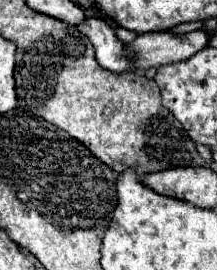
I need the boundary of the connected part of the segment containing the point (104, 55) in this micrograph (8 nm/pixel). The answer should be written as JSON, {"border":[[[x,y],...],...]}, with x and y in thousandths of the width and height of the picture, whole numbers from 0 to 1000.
{"border":[[[396,59],[396,74],[359,89],[359,111],[424,156],[442,185],[442,222],[470,252],[507,267],[571,267],[599,252],[608,222],[562,200],[571,163],[535,141],[488,74],[452,59]]]}

